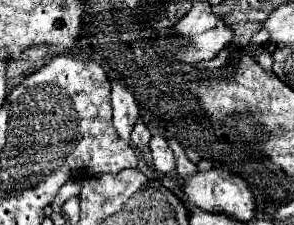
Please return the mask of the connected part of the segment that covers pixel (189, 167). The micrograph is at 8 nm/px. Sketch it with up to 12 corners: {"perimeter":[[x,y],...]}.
{"perimeter":[[167,139],[175,151],[177,173],[189,177],[197,171],[195,163],[187,159],[181,143]]}

